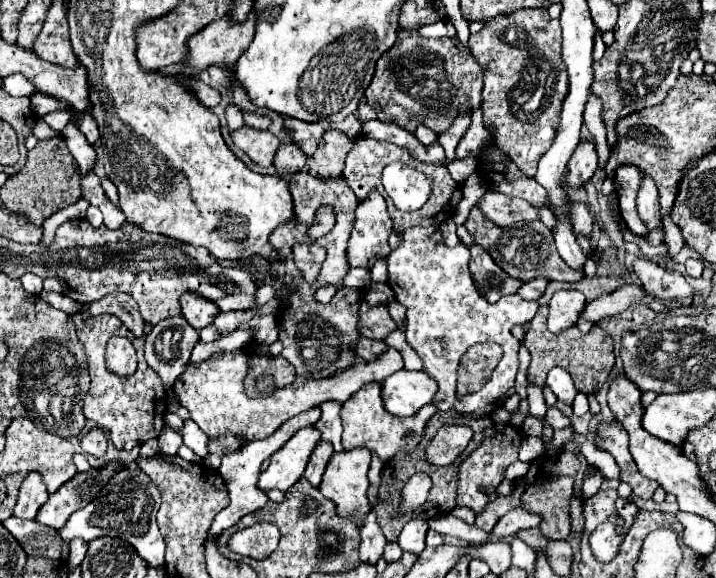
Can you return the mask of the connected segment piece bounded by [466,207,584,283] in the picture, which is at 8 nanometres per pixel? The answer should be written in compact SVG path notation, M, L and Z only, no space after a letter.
M476 207L470 211L470 217L466 221L466 229L468 233L474 237L474 243L478 243L480 247L484 247L490 257L494 259L494 263L506 271L510 277L520 279L520 281L530 281L530 279L548 279L548 281L568 281L568 283L576 283L584 277L582 269L572 269L568 267L560 255L556 255L556 245L552 243L552 231L540 221L534 219L530 223L518 223L518 225L510 225L510 227L498 227L494 223L490 223Z

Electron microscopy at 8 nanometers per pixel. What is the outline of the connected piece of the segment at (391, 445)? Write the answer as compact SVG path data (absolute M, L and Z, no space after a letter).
M368 383L356 395L352 395L346 403L343 403L340 410L343 433L342 445L344 449L354 449L354 447L366 447L378 455L382 463L390 461L398 451L414 451L418 443L424 437L424 427L428 419L434 415L432 405L424 405L420 411L416 411L412 417L394 417L388 411L384 411L382 401L380 401L380 385L378 383Z

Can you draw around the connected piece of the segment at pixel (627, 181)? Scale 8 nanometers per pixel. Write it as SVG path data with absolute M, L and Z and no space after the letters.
M632 165L618 167L616 175L614 175L614 187L616 187L616 193L618 193L620 215L626 223L626 227L634 235L646 235L646 225L638 217L636 203L634 203L636 187L640 185L640 175L642 175L642 171L638 167L632 167Z

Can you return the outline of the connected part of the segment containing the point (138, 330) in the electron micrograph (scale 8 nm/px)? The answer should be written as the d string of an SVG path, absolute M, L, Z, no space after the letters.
M112 293L112 295L104 295L102 299L88 303L88 313L90 313L90 315L112 313L112 315L120 317L122 323L124 323L136 337L142 337L144 321L142 321L142 317L140 317L138 303L134 303L134 301L130 299L128 293Z

